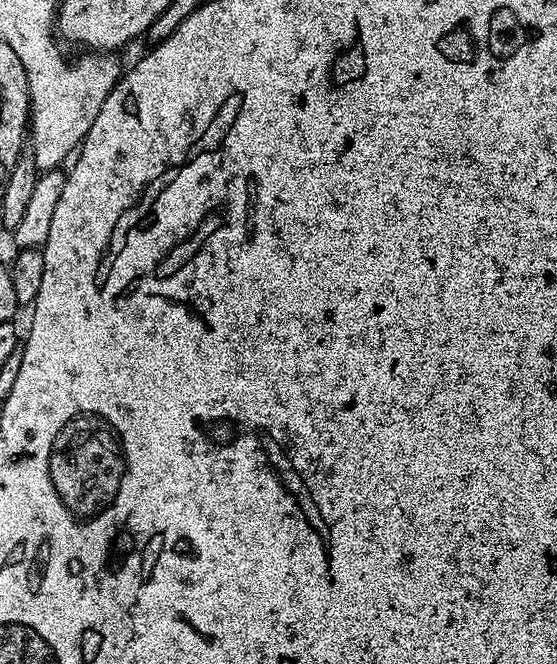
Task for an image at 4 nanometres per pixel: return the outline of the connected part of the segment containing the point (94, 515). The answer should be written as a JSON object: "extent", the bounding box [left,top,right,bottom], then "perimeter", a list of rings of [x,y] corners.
{"extent":[44,408,132,524],"perimeter":[[[76,408],[68,420],[60,420],[60,424],[56,424],[52,444],[48,444],[48,456],[44,456],[44,476],[48,476],[52,496],[60,500],[60,508],[72,516],[72,524],[92,524],[92,520],[100,520],[104,512],[112,512],[112,508],[116,508],[116,500],[120,500],[120,492],[124,492],[128,472],[132,472],[132,460],[128,460],[128,440],[124,440],[124,432],[120,432],[120,428],[116,428],[104,412],[96,412],[96,408]]]}

